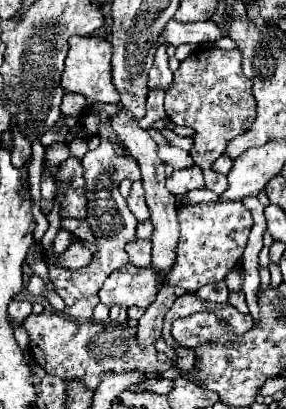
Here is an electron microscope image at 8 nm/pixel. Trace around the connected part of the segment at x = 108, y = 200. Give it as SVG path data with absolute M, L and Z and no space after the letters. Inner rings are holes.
M104 140L96 150L86 152L86 156L82 158L84 178L86 178L86 198L88 198L88 218L86 218L86 222L92 226L92 232L96 236L98 252L92 256L92 262L88 266L84 266L84 268L80 268L76 272L64 270L60 266L48 268L48 278L50 278L56 294L66 304L64 314L74 318L74 320L90 320L92 318L92 310L100 302L98 300L98 290L102 288L104 280L114 270L122 268L128 262L128 254L126 254L124 246L130 240L136 238L138 220L134 220L134 214L130 212L126 200L118 192L118 186L124 179L129 179L133 182L140 181L142 179L141 172L136 160L126 150L124 150L124 154L118 154L116 146L124 148L124 144L116 144L112 140Z

